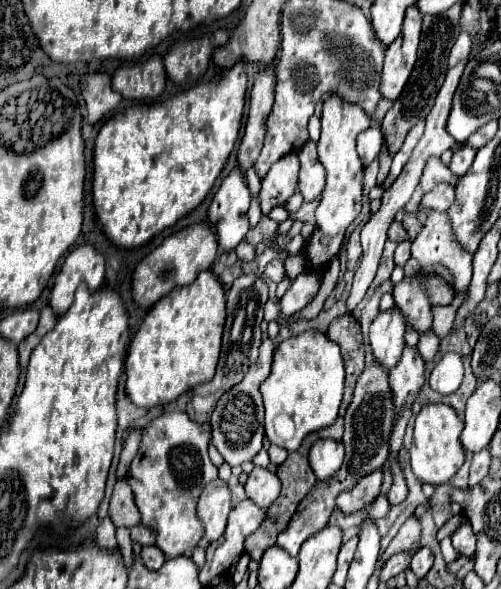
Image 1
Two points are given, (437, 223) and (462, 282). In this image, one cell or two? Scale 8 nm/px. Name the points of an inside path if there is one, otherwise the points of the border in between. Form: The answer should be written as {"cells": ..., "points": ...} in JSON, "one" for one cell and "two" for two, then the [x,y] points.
{"cells":"one","points":[[451,253]]}

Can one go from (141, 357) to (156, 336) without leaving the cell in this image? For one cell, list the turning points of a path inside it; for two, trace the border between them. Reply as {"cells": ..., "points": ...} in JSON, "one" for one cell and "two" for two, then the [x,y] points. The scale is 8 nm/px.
{"cells":"one","points":[[149,347]]}

